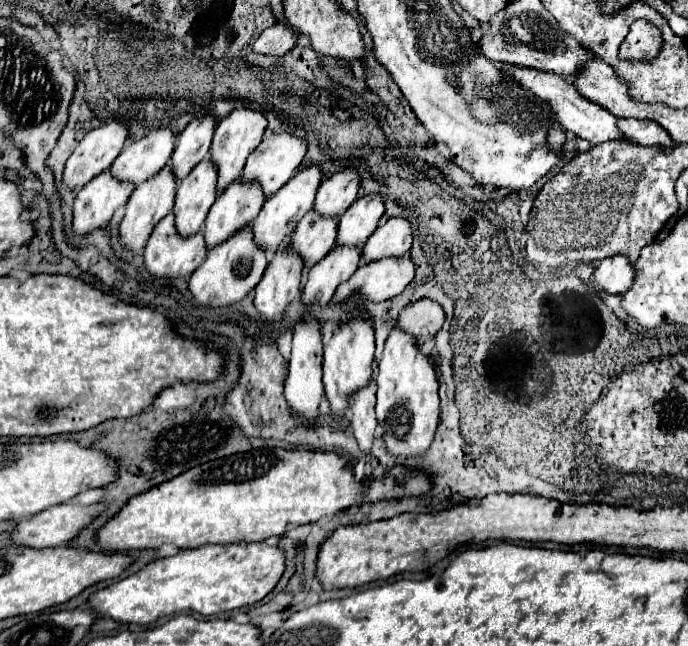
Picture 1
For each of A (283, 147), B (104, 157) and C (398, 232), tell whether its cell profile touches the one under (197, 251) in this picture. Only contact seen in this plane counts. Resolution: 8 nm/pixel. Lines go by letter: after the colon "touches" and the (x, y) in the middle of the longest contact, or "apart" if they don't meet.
A: apart
B: apart
C: apart

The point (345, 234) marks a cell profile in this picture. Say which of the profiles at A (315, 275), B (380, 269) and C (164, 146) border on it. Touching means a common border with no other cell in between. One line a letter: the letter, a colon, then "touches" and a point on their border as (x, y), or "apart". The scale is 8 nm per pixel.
A: touches (349, 244)
B: apart
C: apart

